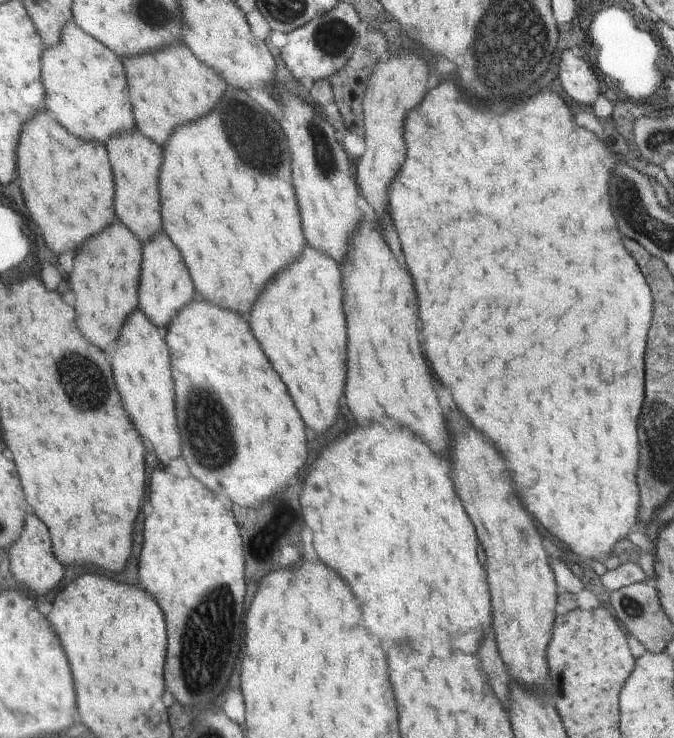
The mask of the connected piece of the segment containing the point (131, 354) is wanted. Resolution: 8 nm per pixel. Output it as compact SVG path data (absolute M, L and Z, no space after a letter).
M134 309L131 315L128 315L125 320L124 326L121 328L120 335L117 336L116 341L116 353L111 361L114 368L114 376L119 388L120 395L122 396L124 408L130 408L130 416L134 416L134 420L138 420L138 428L142 428L142 436L146 436L146 440L152 442L152 448L156 450L156 454L160 456L162 462L170 462L174 460L176 456L180 456L180 438L178 438L178 428L176 428L176 412L174 412L174 404L176 404L176 393L173 389L173 371L172 371L172 357L169 355L169 345L165 340L163 331L158 328L145 312L142 312L142 309Z

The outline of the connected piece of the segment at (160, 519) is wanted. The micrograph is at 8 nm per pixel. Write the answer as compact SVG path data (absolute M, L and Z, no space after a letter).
M154 470L150 476L150 506L152 506L152 514L146 516L144 520L144 542L142 542L142 552L140 552L140 560L138 560L138 574L140 574L140 582L144 588L150 588L150 592L154 592L154 596L158 596L158 600L162 600L162 610L166 614L166 626L168 626L168 652L166 652L166 664L164 664L164 678L168 688L172 690L174 698L180 700L184 706L192 706L194 712L200 712L206 707L212 706L210 702L224 690L232 668L234 668L234 660L240 652L242 646L242 638L244 638L244 596L246 596L246 582L244 582L244 556L242 556L242 540L240 540L240 530L236 524L234 514L204 486L200 484L196 478L188 476L188 478L176 478L164 470Z

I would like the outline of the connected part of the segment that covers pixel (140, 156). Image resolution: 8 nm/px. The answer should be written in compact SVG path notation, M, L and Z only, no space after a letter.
M138 130L130 134L118 134L114 140L108 140L110 160L114 160L114 176L118 176L118 200L114 200L114 208L118 208L118 218L124 224L134 228L134 234L148 240L160 230L160 194L158 194L158 174L162 166L162 148L152 140L142 136Z

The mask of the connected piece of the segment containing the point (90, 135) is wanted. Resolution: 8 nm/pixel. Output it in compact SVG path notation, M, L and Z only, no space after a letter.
M74 19L64 27L63 37L60 44L47 47L43 56L44 60L44 80L46 80L46 92L48 92L48 108L58 114L60 120L60 98L74 98L74 114L64 112L64 122L74 136L82 136L82 140L98 140L106 144L106 140L112 134L118 132L130 132L134 130L134 118L132 118L132 104L130 104L130 94L128 94L128 82L124 76L124 68L120 58L108 50L107 46L96 40L89 33L84 32Z

